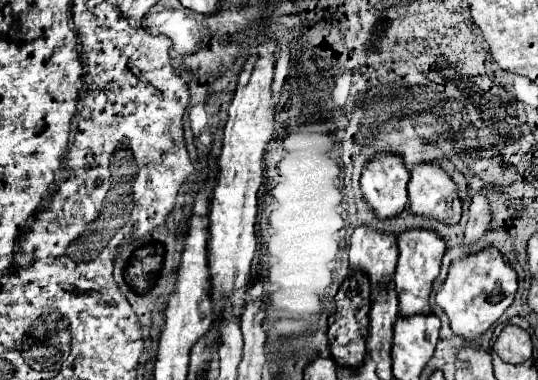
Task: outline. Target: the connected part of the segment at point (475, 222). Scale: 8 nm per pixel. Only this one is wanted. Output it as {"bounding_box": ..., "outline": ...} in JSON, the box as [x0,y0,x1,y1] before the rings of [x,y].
{"bounding_box":[464,194,490,244],"outline":[[[478,194],[470,202],[470,216],[466,224],[466,234],[464,234],[464,244],[476,242],[490,226],[490,212],[488,212],[488,202],[484,194]]]}

